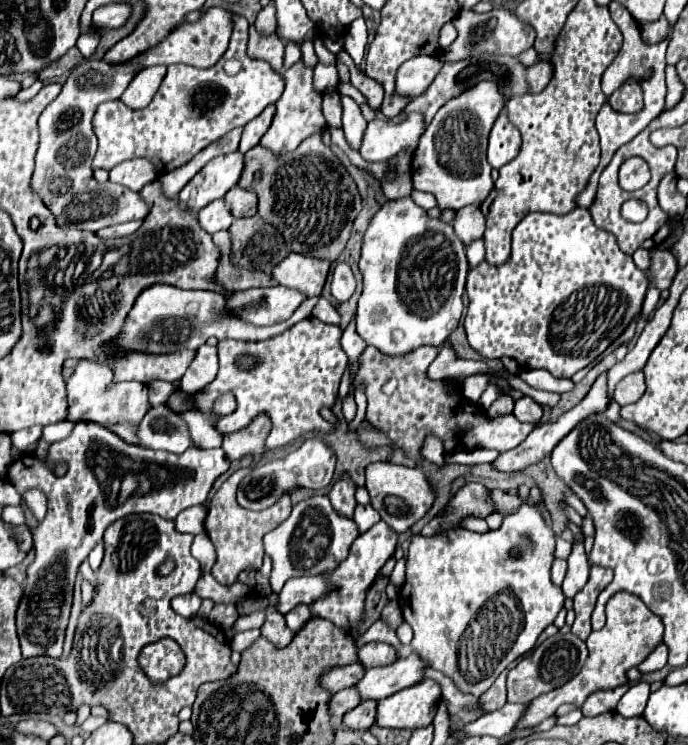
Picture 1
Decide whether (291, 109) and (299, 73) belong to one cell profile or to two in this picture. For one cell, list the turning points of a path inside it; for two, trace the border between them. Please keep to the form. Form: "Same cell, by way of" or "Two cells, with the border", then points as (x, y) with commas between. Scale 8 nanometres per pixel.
Same cell, by way of (290, 91)

